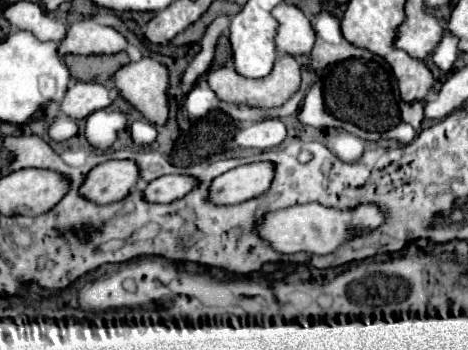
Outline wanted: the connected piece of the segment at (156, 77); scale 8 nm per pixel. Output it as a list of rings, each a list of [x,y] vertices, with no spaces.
[[[151,57],[129,63],[115,73],[121,95],[151,123],[165,125],[169,115],[169,69]]]

